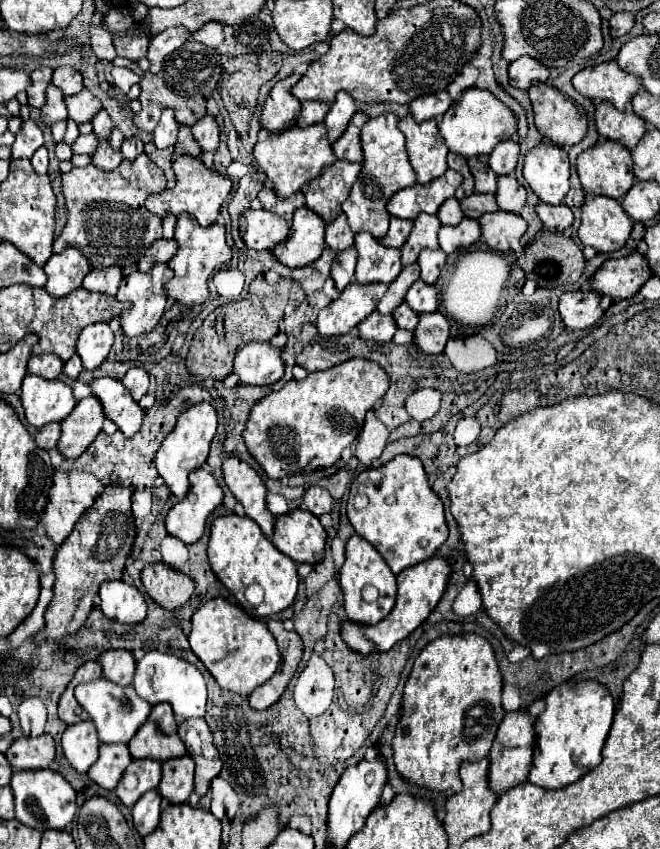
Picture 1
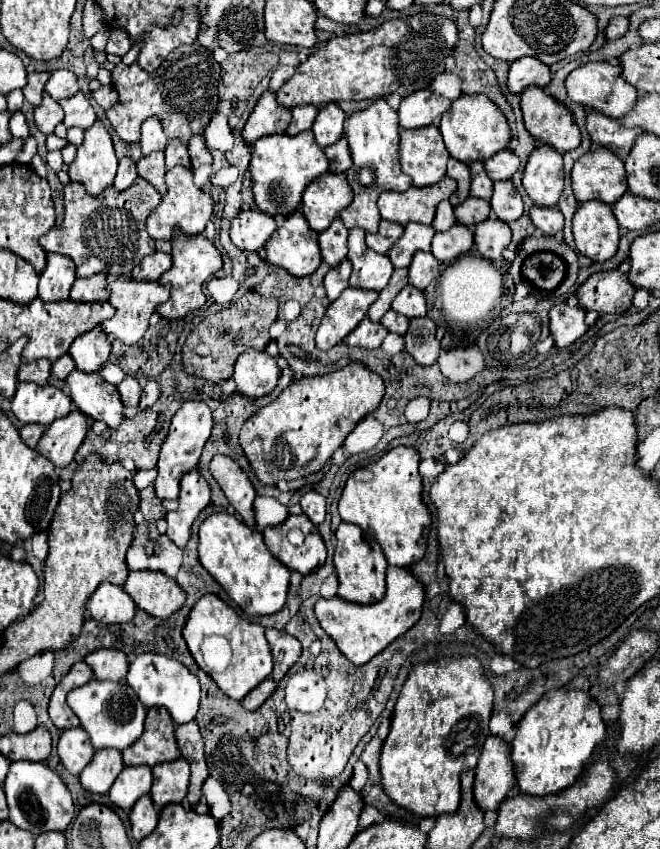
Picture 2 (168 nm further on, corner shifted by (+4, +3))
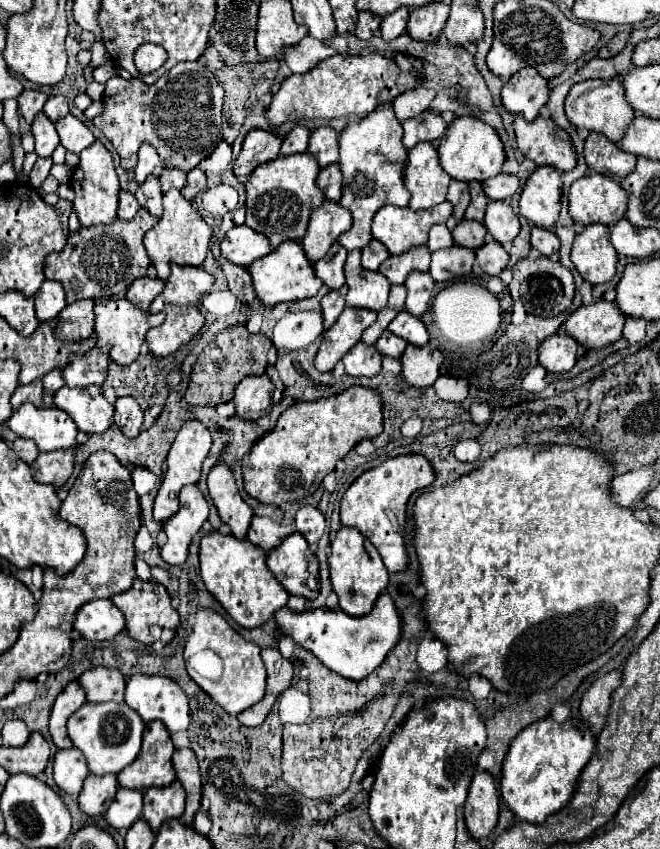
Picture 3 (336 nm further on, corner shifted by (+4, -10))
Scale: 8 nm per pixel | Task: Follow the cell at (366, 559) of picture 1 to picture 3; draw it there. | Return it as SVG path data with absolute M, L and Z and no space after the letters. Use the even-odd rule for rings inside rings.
M342 526L336 532L336 538L330 544L330 556L328 556L328 568L330 568L330 584L332 590L338 596L338 606L350 614L350 616L364 616L372 610L376 598L386 590L388 586L388 572L382 562L372 562L364 548L364 536L356 528Z

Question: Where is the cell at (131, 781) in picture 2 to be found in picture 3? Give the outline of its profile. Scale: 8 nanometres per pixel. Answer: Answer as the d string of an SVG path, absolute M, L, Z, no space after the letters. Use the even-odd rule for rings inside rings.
M120 788L106 812L106 822L114 830L128 830L138 818L142 808L142 792Z

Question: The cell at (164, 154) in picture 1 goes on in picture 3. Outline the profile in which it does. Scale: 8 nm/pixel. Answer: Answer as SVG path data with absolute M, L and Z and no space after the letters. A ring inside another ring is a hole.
M148 176L144 184L138 186L134 198L142 208L146 208L154 218L162 216L162 192L160 192L160 182L156 176Z

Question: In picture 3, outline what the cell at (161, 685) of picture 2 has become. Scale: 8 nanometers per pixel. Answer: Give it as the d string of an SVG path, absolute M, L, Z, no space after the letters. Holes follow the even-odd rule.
M144 674L130 676L128 684L126 684L124 702L132 710L136 710L144 722L152 722L152 720L164 722L164 726L168 728L170 734L174 734L178 730L186 730L188 724L190 724L188 698L184 696L182 688L174 680L168 680L164 676L144 676Z

